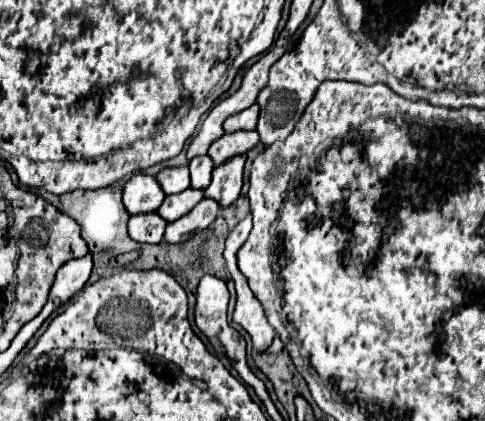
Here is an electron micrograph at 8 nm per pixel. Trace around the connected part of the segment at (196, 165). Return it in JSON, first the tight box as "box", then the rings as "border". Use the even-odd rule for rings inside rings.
{"box":[188,154,214,188],"border":[[[208,154],[196,156],[196,160],[190,160],[188,168],[190,168],[190,178],[192,178],[192,184],[190,184],[192,188],[206,188],[210,184],[214,164]]]}

